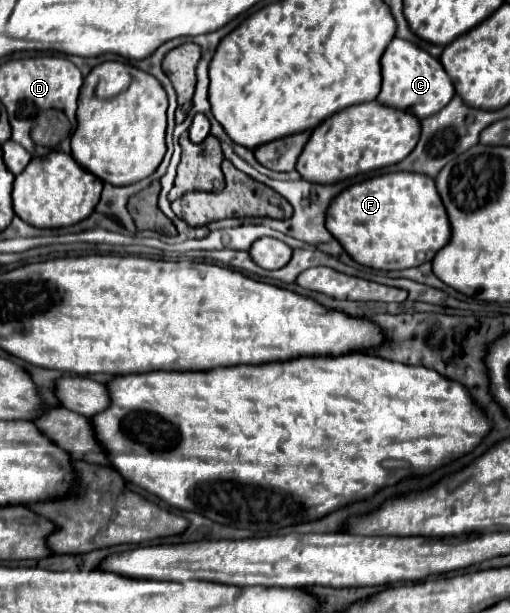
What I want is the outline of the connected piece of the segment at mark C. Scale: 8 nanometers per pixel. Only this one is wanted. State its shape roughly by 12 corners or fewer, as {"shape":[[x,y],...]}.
{"shape":[[394,37],[378,101],[418,119],[454,85],[438,59]]}

